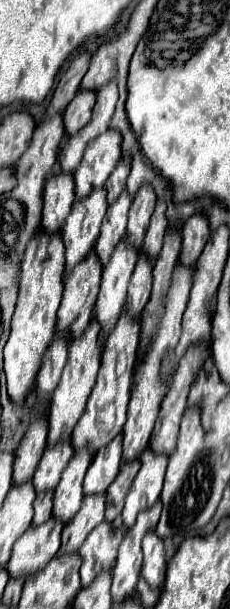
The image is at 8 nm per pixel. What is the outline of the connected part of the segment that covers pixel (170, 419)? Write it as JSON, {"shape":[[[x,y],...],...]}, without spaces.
{"shape":[[[198,345],[196,349],[192,347],[186,353],[186,357],[180,361],[180,365],[178,365],[178,369],[170,381],[168,393],[162,401],[158,421],[156,421],[156,427],[154,427],[152,437],[150,437],[148,449],[152,449],[154,453],[172,455],[172,451],[176,449],[180,419],[182,419],[182,413],[186,409],[190,385],[196,377],[196,371],[202,367],[202,363],[208,355],[210,355],[208,345]]]}

